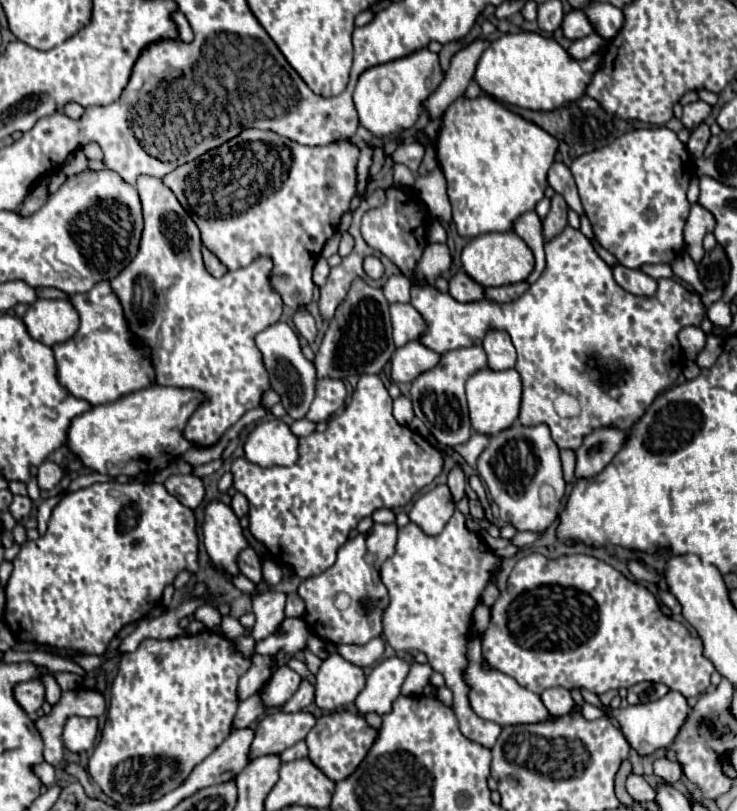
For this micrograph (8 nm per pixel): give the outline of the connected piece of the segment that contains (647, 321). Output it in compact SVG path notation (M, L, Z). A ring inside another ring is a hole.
M567 226L567 228L563 230L563 234L555 236L551 242L545 244L545 254L547 254L547 266L545 266L543 274L541 274L539 280L537 280L535 284L531 284L531 288L529 288L521 298L517 298L515 302L499 304L499 302L491 302L491 300L479 300L479 302L461 304L461 302L457 302L455 298L451 298L449 294L441 294L441 292L439 292L437 288L433 288L433 286L423 286L423 288L421 288L421 286L415 286L415 284L413 284L413 288L411 288L411 304L413 304L413 308L417 308L417 312L419 312L419 314L425 318L425 322L427 322L427 330L425 330L425 334L421 336L421 342L423 342L425 346L429 346L431 350L439 352L439 354L445 354L445 352L449 352L449 350L463 348L463 346L481 346L481 342L483 342L483 338L485 338L485 334L487 334L489 330L503 330L503 332L507 332L507 334L511 336L511 342L513 342L515 350L517 350L517 356L519 356L519 368L515 368L515 370L519 372L521 382L523 382L523 398L521 398L519 422L523 422L525 426L533 426L533 424L539 424L539 422L547 422L549 428L551 428L551 438L555 440L555 444L557 444L559 448L577 450L577 448L581 446L583 438L585 438L587 434L591 434L591 430L595 430L595 428L603 428L603 426L619 428L619 430L631 428L631 426L643 416L643 412L647 410L647 406L649 406L663 390L667 390L669 386L675 384L677 376L679 376L681 370L683 370L683 362L685 362L685 356L683 356L683 352L681 352L681 344L679 344L679 340L677 340L677 334L679 334L679 330L685 328L685 326L701 326L701 322L707 318L707 308L703 306L701 296L699 296L697 292L689 292L685 286L681 286L681 284L679 284L677 280L673 280L673 278L661 278L661 280L657 280L657 292L655 292L653 296L649 296L649 298L647 298L647 296L635 296L635 294L623 290L623 288L615 282L615 278L613 278L613 274L611 274L611 268L595 254L589 238L583 236L579 230L575 230L575 228L571 228L571 226ZM562 392L573 394L573 396L579 398L579 402L581 402L581 406L583 406L581 416L559 416L555 410L554 403Z

